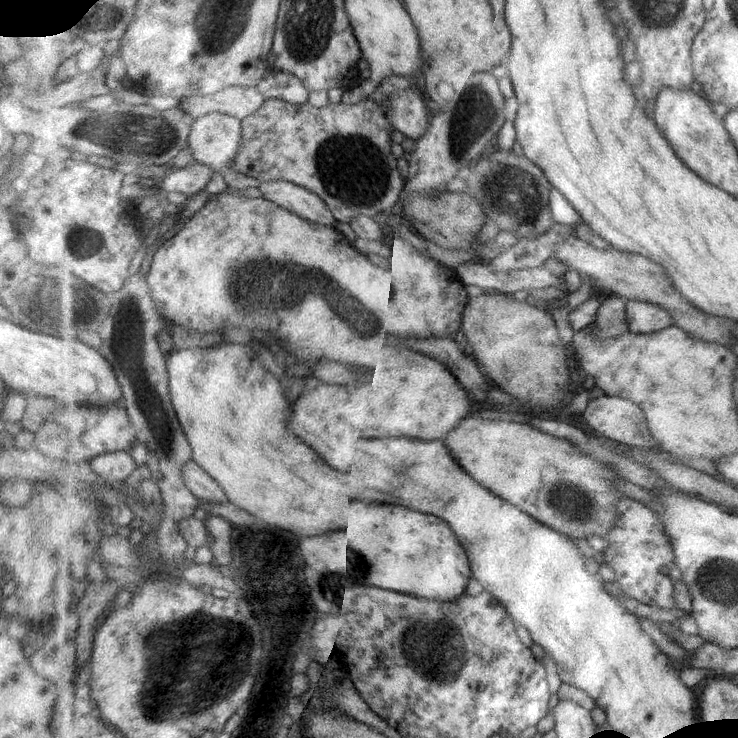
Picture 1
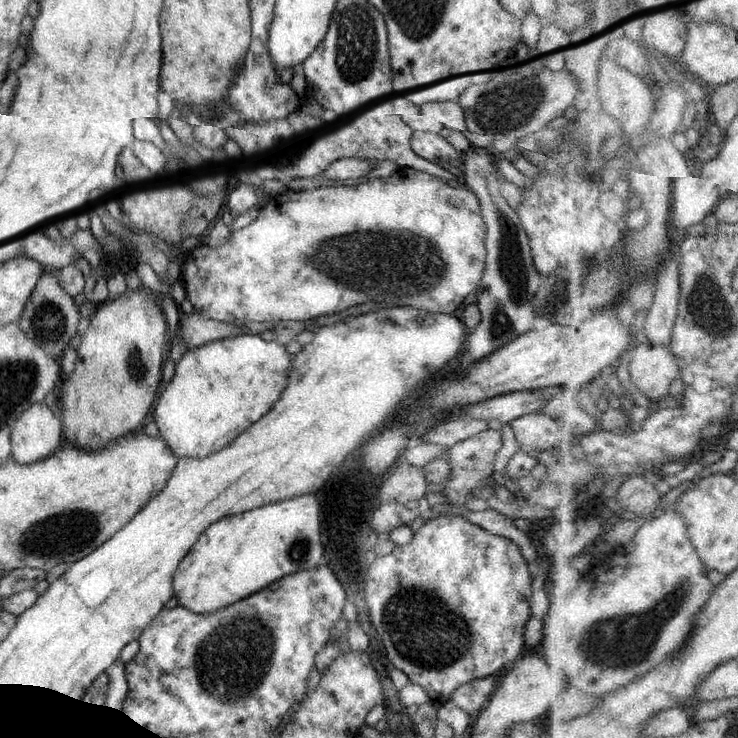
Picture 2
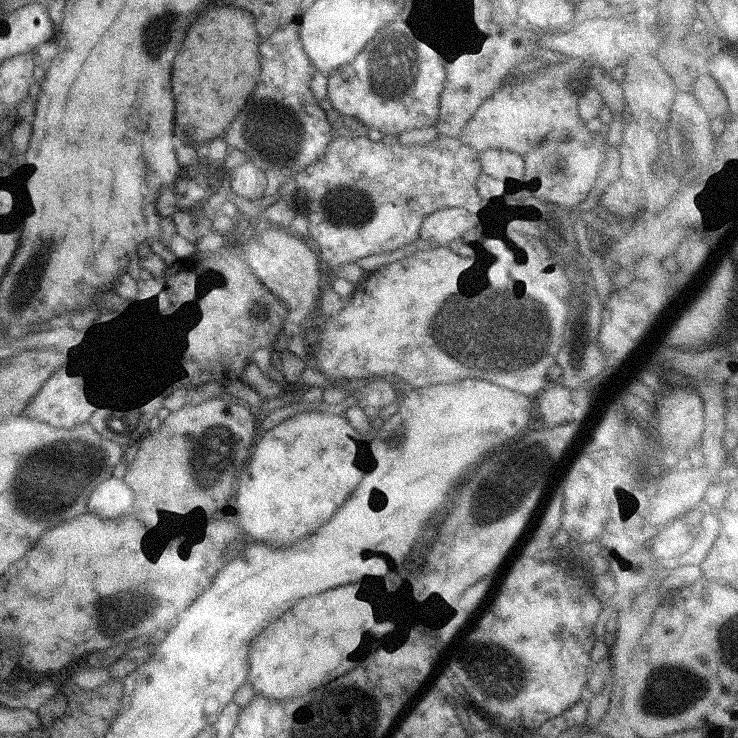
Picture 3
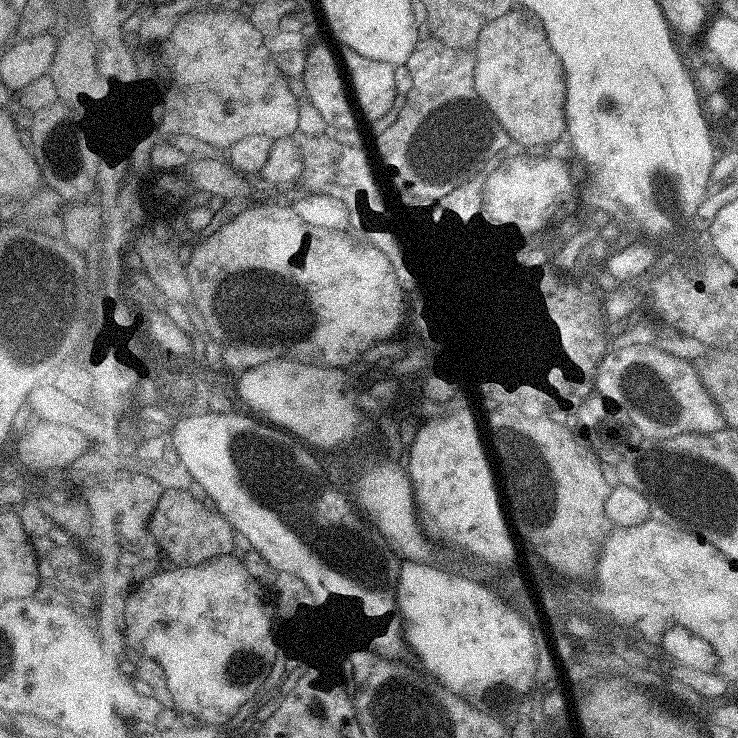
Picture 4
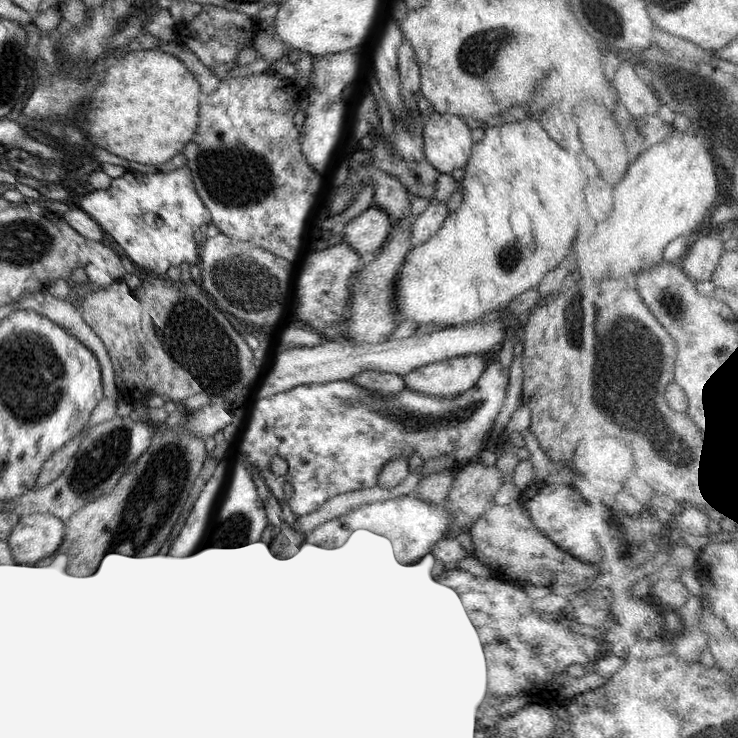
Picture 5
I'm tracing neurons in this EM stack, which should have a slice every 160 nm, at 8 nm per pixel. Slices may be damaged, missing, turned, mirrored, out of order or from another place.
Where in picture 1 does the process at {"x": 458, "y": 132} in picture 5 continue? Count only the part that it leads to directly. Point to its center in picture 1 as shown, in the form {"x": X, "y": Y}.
{"x": 216, "y": 137}

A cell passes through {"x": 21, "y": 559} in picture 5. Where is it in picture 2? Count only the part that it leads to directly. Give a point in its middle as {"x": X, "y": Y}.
{"x": 36, "y": 433}

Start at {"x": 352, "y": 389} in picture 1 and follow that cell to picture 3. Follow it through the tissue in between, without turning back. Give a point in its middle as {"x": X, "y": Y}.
{"x": 301, "y": 468}

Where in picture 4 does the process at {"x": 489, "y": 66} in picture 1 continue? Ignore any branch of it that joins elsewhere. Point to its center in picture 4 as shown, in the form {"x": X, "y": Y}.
{"x": 519, "y": 76}

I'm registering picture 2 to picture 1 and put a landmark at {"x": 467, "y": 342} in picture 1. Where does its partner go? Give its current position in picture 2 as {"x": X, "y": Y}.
{"x": 170, "y": 331}

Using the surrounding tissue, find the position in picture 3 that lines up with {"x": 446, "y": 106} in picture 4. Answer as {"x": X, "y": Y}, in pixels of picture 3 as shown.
{"x": 279, "y": 104}

